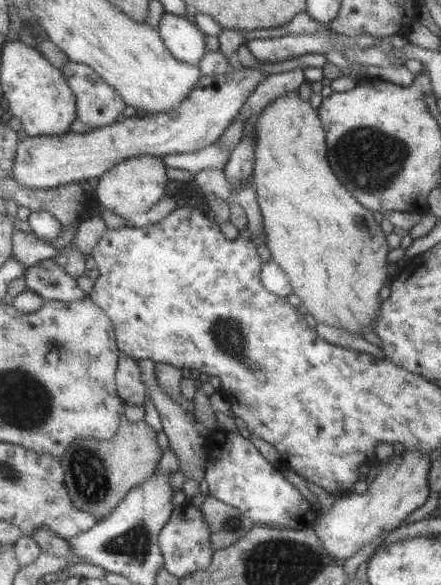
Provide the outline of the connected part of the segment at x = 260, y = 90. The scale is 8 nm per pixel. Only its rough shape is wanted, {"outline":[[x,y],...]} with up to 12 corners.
{"outline":[[301,67],[268,74],[241,104],[235,120],[247,120],[277,96],[297,90]]}

